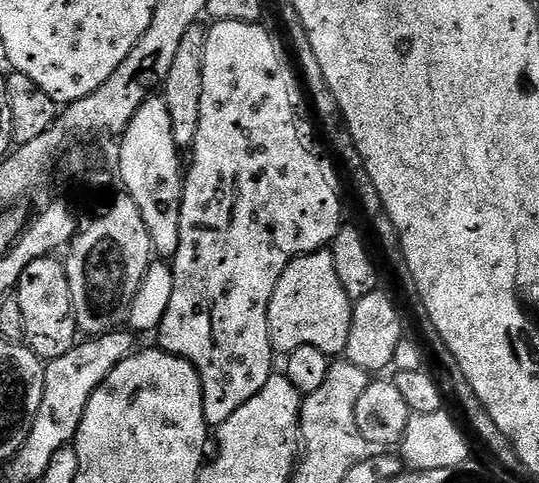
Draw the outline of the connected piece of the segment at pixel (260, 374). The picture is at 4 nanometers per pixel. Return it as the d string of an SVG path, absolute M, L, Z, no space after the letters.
M215 21L207 27L205 41L205 69L201 69L201 121L197 121L197 137L195 144L189 149L191 167L186 168L183 180L183 200L181 201L181 245L177 245L177 253L170 264L173 273L173 294L169 296L169 309L165 309L165 317L157 328L158 346L171 355L189 361L197 369L199 380L203 386L203 412L208 428L218 429L249 397L257 397L261 393L265 381L273 373L271 355L273 348L269 337L269 301L273 297L273 289L277 281L281 281L281 273L297 257L308 255L314 251L330 248L331 242L337 237L339 230L345 226L343 219L343 203L339 200L339 191L331 184L325 168L319 159L307 148L299 127L295 124L295 83L297 71L293 66L292 56L285 46L284 40L263 28L262 22L246 23L245 21Z

